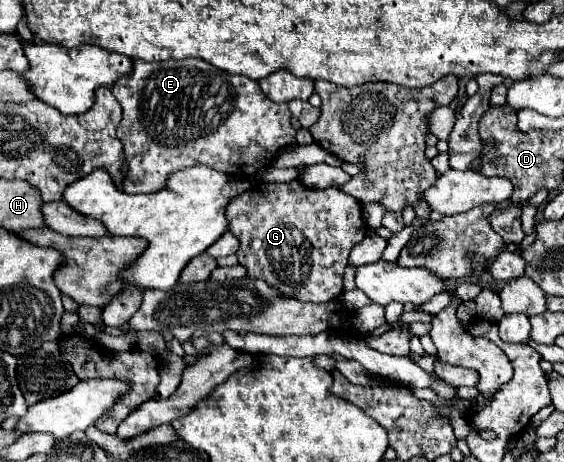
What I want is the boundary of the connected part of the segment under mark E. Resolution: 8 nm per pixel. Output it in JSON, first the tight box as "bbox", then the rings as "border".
{"bbox":[112,58,296,194],"border":[[[198,58],[134,62],[132,74],[120,78],[120,82],[112,86],[112,94],[122,106],[118,138],[124,146],[124,156],[130,168],[128,180],[124,182],[128,194],[154,194],[166,188],[164,184],[170,174],[194,164],[206,164],[224,174],[242,172],[242,178],[252,178],[268,168],[282,148],[296,144],[296,130],[290,124],[292,114],[286,104],[268,102],[256,80],[232,76]]]}

